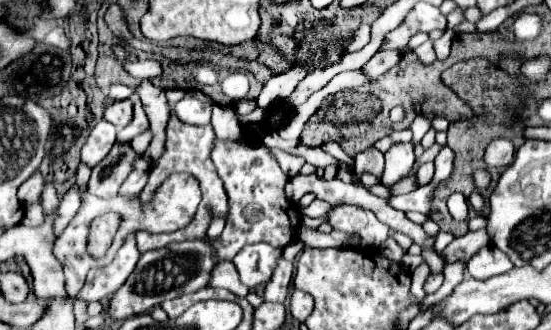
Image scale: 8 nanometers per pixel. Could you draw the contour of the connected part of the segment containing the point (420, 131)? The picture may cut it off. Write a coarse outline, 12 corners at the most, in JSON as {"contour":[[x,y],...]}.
{"contour":[[417,116],[411,124],[413,144],[431,128],[431,120]]}

